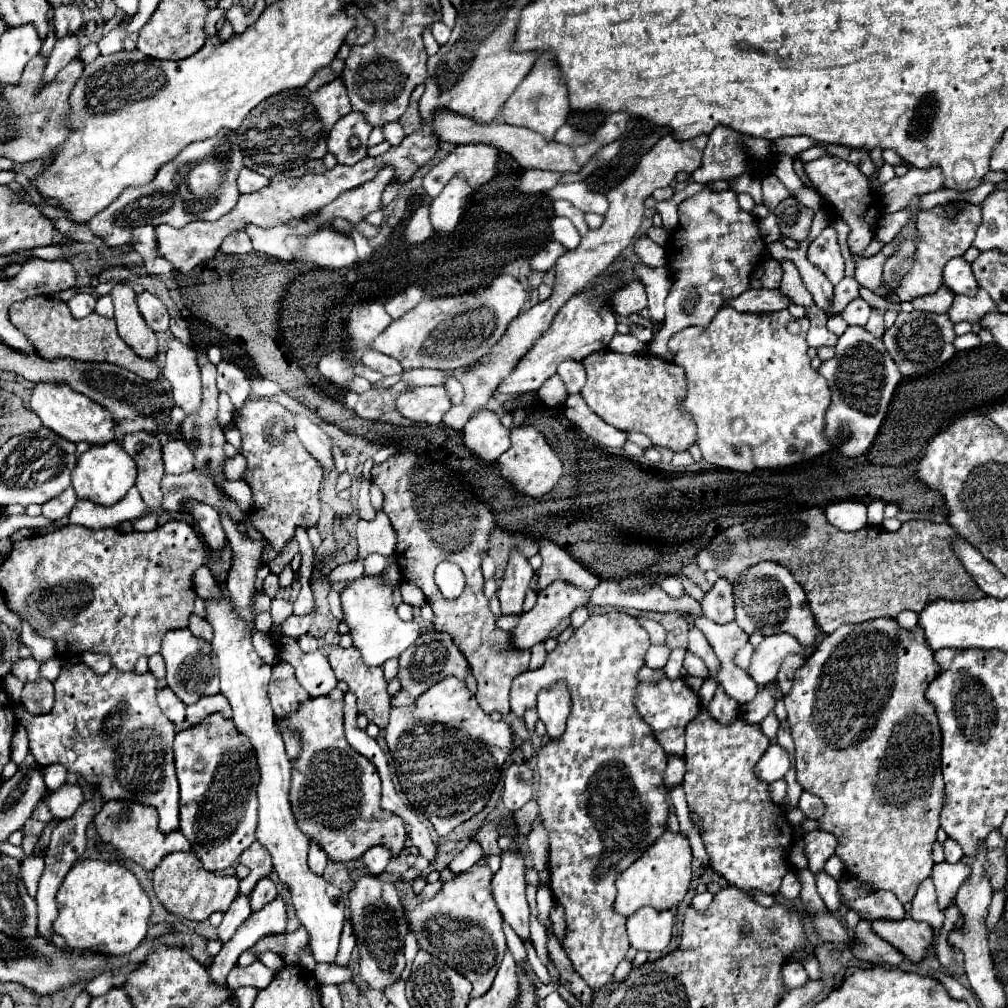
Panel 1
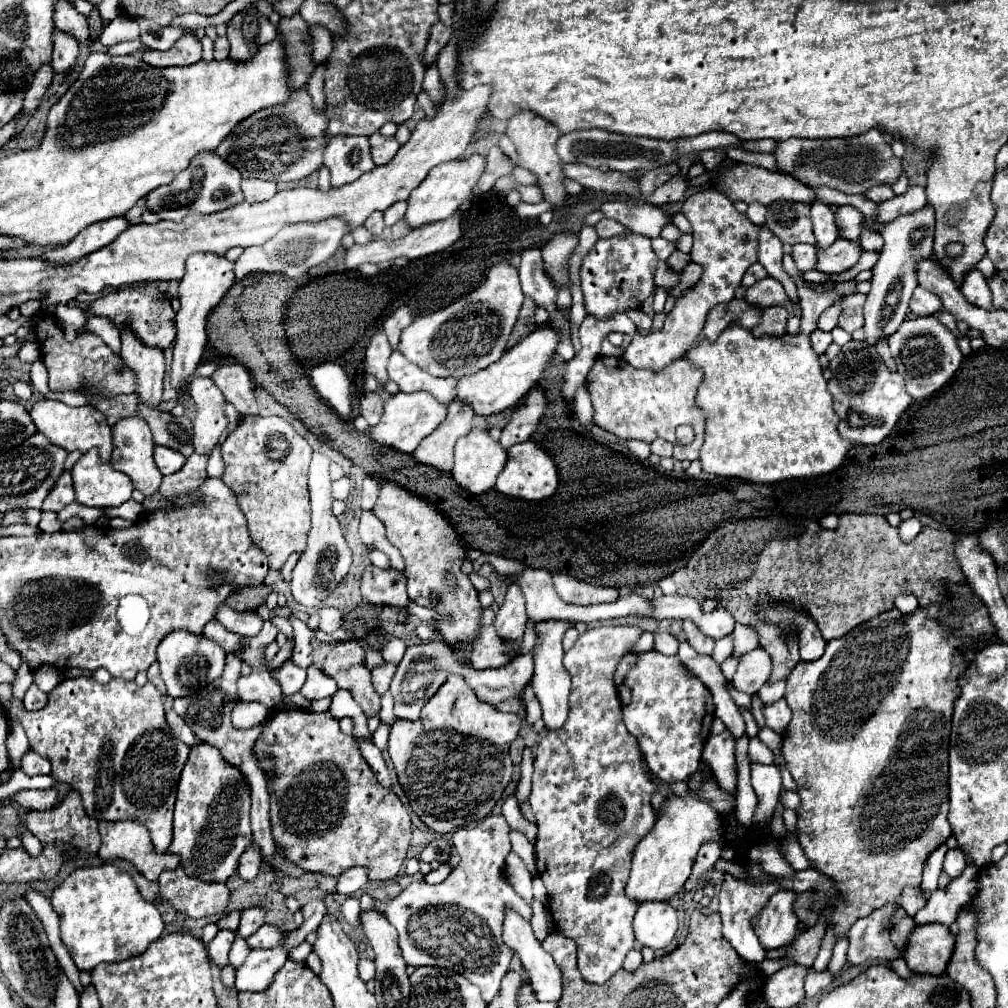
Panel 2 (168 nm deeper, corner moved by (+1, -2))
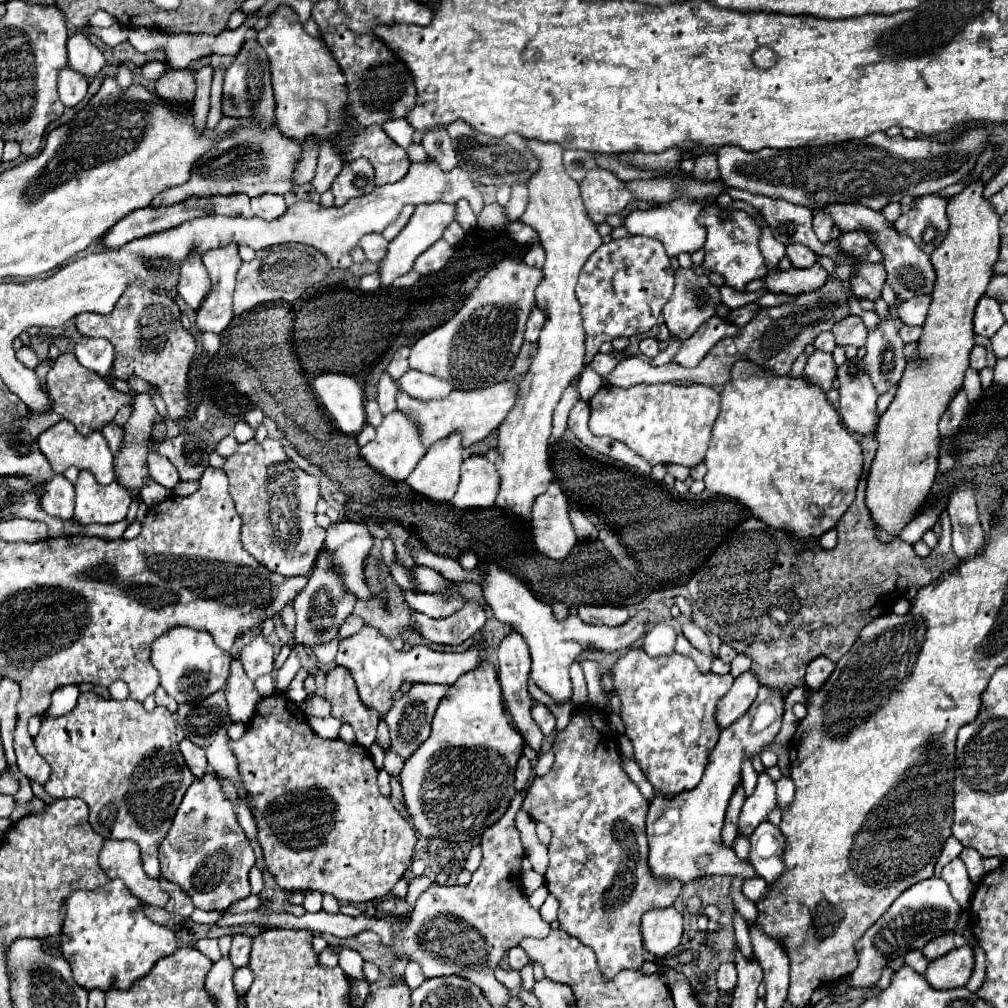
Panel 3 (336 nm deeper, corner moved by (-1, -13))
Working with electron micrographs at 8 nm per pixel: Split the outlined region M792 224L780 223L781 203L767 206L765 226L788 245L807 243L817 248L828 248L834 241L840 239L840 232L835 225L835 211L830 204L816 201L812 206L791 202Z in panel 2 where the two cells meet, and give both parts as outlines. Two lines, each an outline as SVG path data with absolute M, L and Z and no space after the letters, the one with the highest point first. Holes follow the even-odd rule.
M816 201L811 206L811 221L813 232L817 239L817 248L828 248L834 241L840 239L840 232L834 221L835 211L830 204Z
M777 202L767 206L767 214L765 226L770 231L788 245L796 245L796 243L807 243L817 246L817 239L813 232L813 225L810 218L811 206L802 203L791 202L792 206L792 224L782 225L780 223L780 213L782 209L781 203Z

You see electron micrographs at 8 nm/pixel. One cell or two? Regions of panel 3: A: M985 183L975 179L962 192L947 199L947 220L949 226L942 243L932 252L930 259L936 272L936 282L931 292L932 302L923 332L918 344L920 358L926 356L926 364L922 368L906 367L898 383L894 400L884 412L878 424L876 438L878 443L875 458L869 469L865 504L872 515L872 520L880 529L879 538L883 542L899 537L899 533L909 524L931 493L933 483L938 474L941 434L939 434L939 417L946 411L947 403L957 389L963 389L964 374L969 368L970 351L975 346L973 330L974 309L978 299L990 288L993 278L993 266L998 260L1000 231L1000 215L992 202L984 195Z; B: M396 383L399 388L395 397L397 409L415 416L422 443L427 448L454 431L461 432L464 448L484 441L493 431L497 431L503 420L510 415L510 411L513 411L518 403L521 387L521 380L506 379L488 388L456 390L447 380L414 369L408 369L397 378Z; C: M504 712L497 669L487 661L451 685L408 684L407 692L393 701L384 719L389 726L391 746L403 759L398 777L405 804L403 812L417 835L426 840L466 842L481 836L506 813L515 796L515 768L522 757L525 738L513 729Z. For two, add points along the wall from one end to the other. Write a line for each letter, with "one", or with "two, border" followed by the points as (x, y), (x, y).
A: one
B: two, border (452, 388), (446, 397), (429, 401), (415, 399), (403, 391), (399, 391)
C: two, border (449, 685), (437, 703), (431, 720), (429, 734), (403, 759)

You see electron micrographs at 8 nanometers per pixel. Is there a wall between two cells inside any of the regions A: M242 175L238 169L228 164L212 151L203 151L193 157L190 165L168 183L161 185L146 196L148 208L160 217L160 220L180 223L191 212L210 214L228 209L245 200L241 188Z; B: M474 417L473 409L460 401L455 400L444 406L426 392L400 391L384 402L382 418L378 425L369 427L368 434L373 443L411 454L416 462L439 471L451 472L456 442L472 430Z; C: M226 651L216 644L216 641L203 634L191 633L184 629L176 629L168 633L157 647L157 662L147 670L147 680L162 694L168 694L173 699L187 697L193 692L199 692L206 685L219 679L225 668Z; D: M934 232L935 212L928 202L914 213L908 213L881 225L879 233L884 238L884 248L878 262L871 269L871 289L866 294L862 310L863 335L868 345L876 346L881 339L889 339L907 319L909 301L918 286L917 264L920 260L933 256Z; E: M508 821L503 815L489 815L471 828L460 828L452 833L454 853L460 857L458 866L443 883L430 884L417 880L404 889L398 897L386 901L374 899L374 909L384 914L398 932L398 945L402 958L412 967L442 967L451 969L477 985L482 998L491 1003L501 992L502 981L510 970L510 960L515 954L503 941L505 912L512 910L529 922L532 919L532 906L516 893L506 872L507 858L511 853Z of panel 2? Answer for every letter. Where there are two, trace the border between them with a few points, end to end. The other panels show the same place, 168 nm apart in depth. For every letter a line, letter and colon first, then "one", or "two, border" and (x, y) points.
A: one
B: two, border (447, 406), (444, 418), (417, 445), (411, 454)
C: two, border (157, 661), (160, 676), (167, 693)
D: one
E: one

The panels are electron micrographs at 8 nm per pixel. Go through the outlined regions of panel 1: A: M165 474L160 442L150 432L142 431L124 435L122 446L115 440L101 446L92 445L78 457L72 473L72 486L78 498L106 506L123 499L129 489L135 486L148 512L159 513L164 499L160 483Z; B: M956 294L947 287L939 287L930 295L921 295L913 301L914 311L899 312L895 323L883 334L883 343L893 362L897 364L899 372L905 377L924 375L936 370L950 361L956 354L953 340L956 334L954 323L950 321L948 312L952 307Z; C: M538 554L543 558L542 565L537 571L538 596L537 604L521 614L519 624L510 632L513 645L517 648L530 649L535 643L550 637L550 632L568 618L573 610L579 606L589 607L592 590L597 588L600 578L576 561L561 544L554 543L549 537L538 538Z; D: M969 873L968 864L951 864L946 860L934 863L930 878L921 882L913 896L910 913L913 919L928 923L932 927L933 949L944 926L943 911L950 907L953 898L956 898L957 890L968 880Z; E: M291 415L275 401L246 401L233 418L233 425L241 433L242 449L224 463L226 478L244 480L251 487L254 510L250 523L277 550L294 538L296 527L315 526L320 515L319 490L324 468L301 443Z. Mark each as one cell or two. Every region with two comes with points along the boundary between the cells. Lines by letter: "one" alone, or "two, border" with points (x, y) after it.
A: two, border (122, 446), (135, 463), (135, 485)
B: two, border (914, 310), (920, 309), (947, 313)
C: two, border (591, 590), (575, 585), (571, 581), (556, 579), (539, 591)
D: two, border (930, 877), (938, 906), (943, 910)
E: two, border (240, 451), (245, 460), (244, 479)

